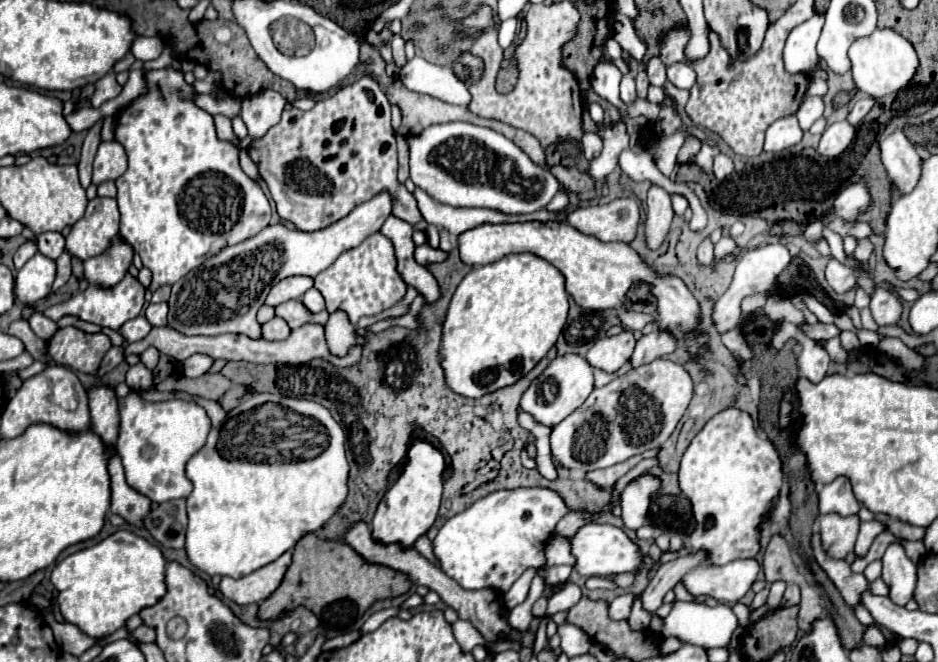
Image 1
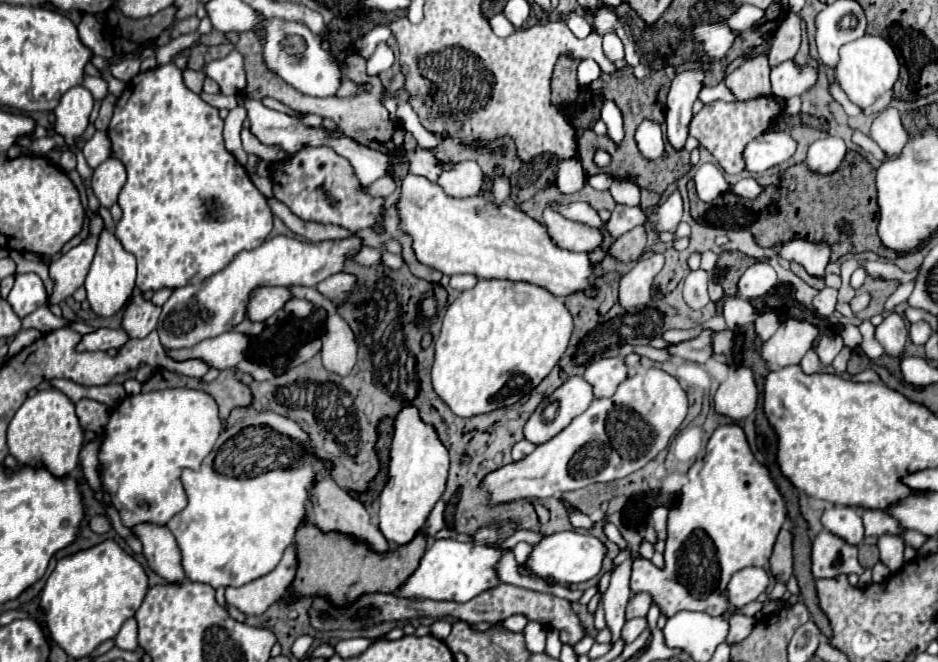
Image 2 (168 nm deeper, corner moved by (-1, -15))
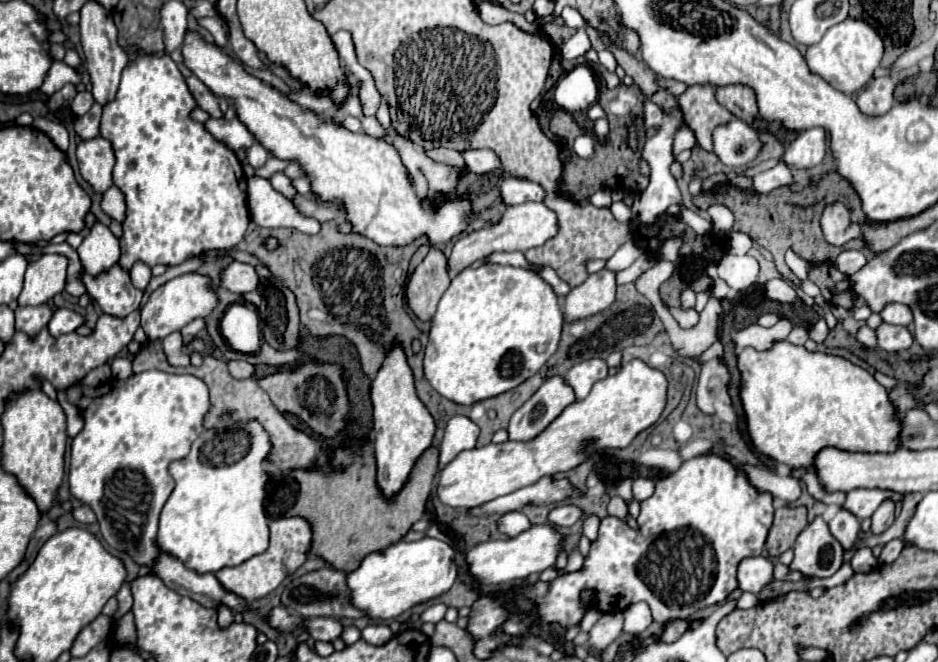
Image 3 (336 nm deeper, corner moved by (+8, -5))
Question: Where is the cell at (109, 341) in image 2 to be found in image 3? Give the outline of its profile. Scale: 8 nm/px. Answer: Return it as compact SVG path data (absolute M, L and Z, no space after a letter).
M59 308L49 322L49 332L57 338L57 336L63 336L63 334L75 332L83 324L85 324L85 318L81 314L67 310L67 308Z

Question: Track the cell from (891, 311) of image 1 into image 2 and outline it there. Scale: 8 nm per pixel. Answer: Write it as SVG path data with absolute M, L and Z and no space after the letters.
M888 314L884 318L884 322L876 328L876 338L888 356L892 356L892 358L902 356L906 340L908 340L908 330L906 330L904 318L900 314Z

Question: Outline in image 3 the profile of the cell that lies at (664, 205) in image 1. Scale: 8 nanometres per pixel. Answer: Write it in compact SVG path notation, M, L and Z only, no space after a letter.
M601 270L591 274L581 286L573 288L563 302L565 320L587 318L609 308L615 302L617 294L617 272L615 270Z

